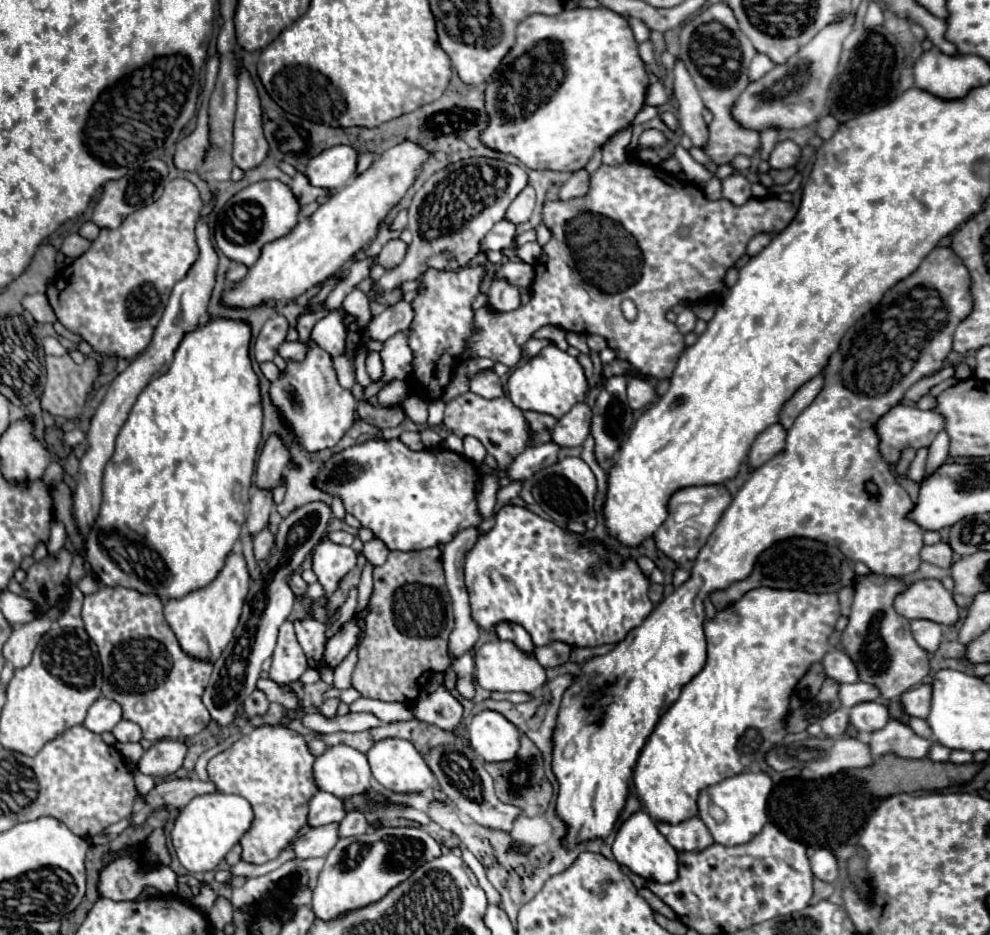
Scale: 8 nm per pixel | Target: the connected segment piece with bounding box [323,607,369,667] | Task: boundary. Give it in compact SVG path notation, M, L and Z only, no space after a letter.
M369 607L365 611L361 611L361 613L355 613L347 623L343 623L337 629L337 633L327 643L325 657L323 657L325 663L329 663L331 667L337 667L347 657L347 653L357 645L359 633L361 633L361 629L357 625L357 617L363 617L365 619L367 617L367 611L369 611Z

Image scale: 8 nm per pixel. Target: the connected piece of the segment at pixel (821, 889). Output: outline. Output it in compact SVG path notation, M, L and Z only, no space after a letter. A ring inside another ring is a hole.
M815 879L815 893L813 893L813 899L811 903L819 903L823 899L829 899L829 895L835 891L835 887L831 883L823 883L821 879Z

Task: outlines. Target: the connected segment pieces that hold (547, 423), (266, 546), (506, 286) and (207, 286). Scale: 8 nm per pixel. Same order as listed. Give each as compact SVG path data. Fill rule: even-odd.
M525 411L523 415L525 415L525 419L527 419L529 427L531 427L531 439L529 439L529 443L531 445L549 443L551 441L551 429L557 423L557 419L551 417L551 415L537 413L537 411Z
M265 527L263 531L259 531L255 535L255 541L253 541L253 551L255 551L255 559L257 561L265 561L271 553L271 547L273 547L273 535L271 531Z
M497 279L487 291L489 305L495 311L513 311L521 305L521 289L509 283L507 279Z
M211 195L211 199L203 205L201 217L199 217L199 221L195 225L195 237L197 237L197 245L199 245L199 257L191 265L191 269L187 271L187 275L173 287L171 297L169 297L169 303L165 307L165 313L163 313L161 321L159 321L157 329L155 329L155 335L153 335L151 345L143 353L139 353L129 363L129 367L111 381L111 385L109 385L109 389L107 389L101 405L97 407L97 411L93 413L93 417L89 421L89 429L87 429L87 443L89 443L89 447L87 447L85 455L81 457L79 475L77 475L77 487L75 487L75 519L77 519L77 525L79 525L81 533L83 533L83 537L87 535L89 525L95 521L95 517L99 513L103 469L105 469L107 461L113 455L115 437L121 431L123 423L127 421L127 415L129 415L135 399L139 397L139 393L143 391L143 387L147 387L147 383L153 379L153 375L157 375L167 363L171 363L173 353L175 353L177 345L181 343L183 335L187 331L193 331L199 325L199 319L207 313L211 291L215 287L215 271L217 271L217 253L213 249L211 235L209 235L209 223L207 223L209 213L213 211L213 207L215 207L215 195Z

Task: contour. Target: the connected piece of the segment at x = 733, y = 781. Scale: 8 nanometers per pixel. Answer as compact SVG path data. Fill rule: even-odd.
M747 771L747 773L739 773L735 777L723 779L721 783L715 783L715 785L703 789L699 793L699 801L697 801L699 817L703 819L703 823L711 831L715 843L731 847L731 845L751 841L763 829L763 825L767 823L765 807L767 807L767 797L771 793L771 787L773 787L773 783L771 783L771 777L767 773ZM709 801L723 811L721 819L713 819L709 815Z

